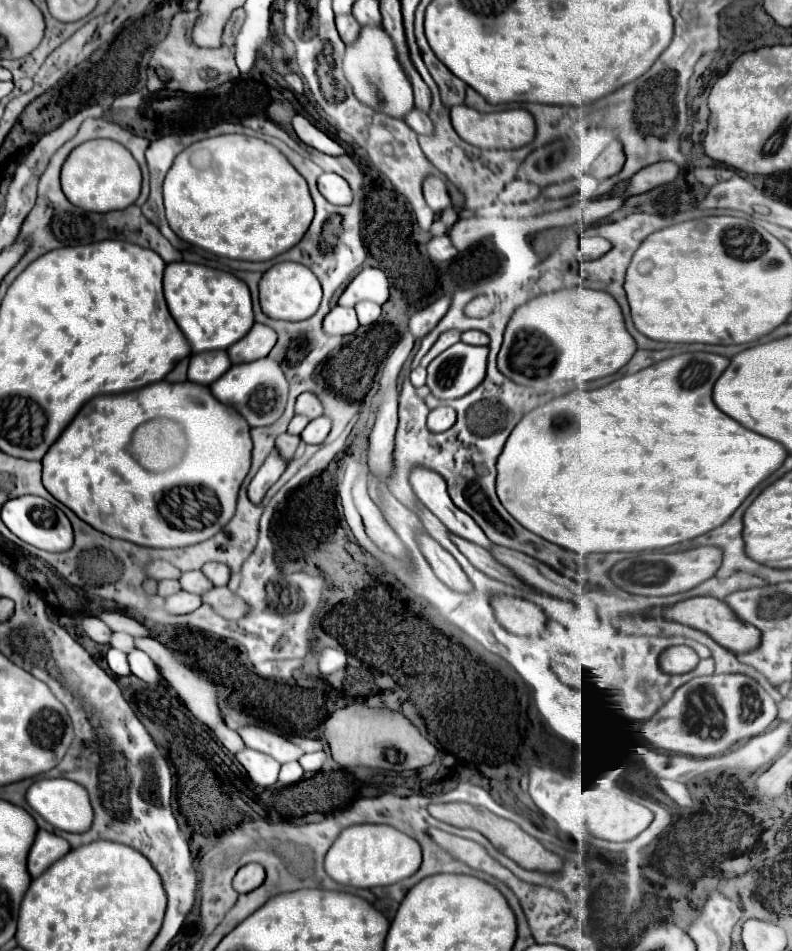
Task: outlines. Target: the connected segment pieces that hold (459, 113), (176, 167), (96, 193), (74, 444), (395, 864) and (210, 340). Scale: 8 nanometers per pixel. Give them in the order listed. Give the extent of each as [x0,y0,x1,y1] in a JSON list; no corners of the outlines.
[[451,105,535,149],[163,135,313,261],[61,139,141,213],[43,381,251,547],[325,825,421,889],[165,263,253,351]]

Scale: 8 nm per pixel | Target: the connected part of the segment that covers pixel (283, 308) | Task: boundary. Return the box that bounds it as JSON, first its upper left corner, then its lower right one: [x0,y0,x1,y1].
[259,261,321,321]

